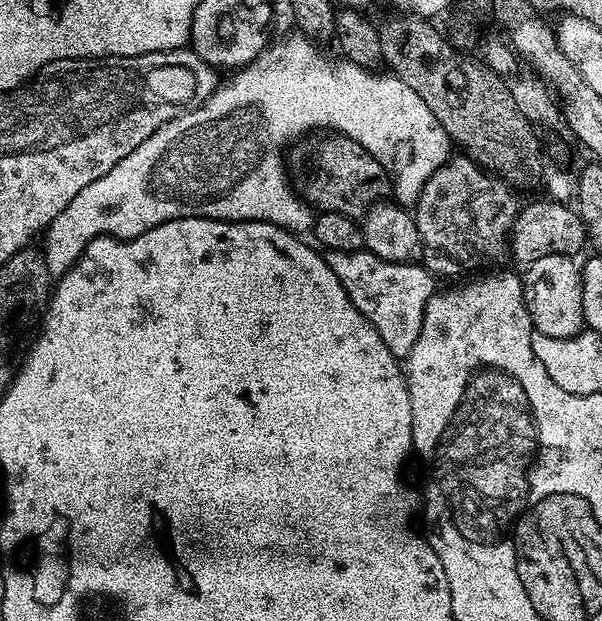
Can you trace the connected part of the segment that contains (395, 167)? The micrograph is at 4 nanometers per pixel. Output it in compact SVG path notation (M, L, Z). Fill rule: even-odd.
M302 32L297 33L288 35L283 42L276 43L271 50L263 49L249 66L243 66L237 72L231 73L234 75L227 82L225 79L224 84L219 85L218 89L212 92L212 96L208 96L208 100L204 100L202 106L198 106L190 111L189 114L182 114L179 118L173 118L172 121L160 128L156 128L156 132L152 136L148 136L148 140L144 140L144 144L140 144L140 148L128 152L128 156L124 156L124 160L120 160L120 164L116 164L116 168L112 168L112 172L104 172L104 176L100 176L100 180L92 180L92 184L88 184L88 188L81 190L72 200L72 204L68 204L68 208L64 208L64 212L60 212L60 216L53 218L44 231L44 239L46 238L44 257L46 259L46 267L50 270L51 275L62 276L65 275L67 270L72 269L86 250L87 244L94 238L103 236L119 240L138 238L144 232L148 232L160 224L171 222L177 218L207 217L219 218L222 222L267 222L268 224L276 224L280 228L291 232L309 231L314 225L316 214L299 195L298 199L292 191L286 190L286 170L282 167L282 146L296 141L301 134L306 134L309 130L316 129L317 126L322 130L326 130L322 132L333 132L335 135L345 136L359 142L377 162L382 164L386 173L389 174L393 197L403 200L405 205L413 205L420 196L424 184L432 176L432 172L436 172L441 168L445 164L446 159L451 157L452 154L452 150L450 150L452 149L451 140L446 135L445 130L442 129L441 124L436 120L432 108L428 108L428 104L408 84L404 84L404 80L395 78L389 72L373 74L373 69L367 68L365 65L358 65L342 56L329 58L314 43L317 41L313 37L307 36Z

